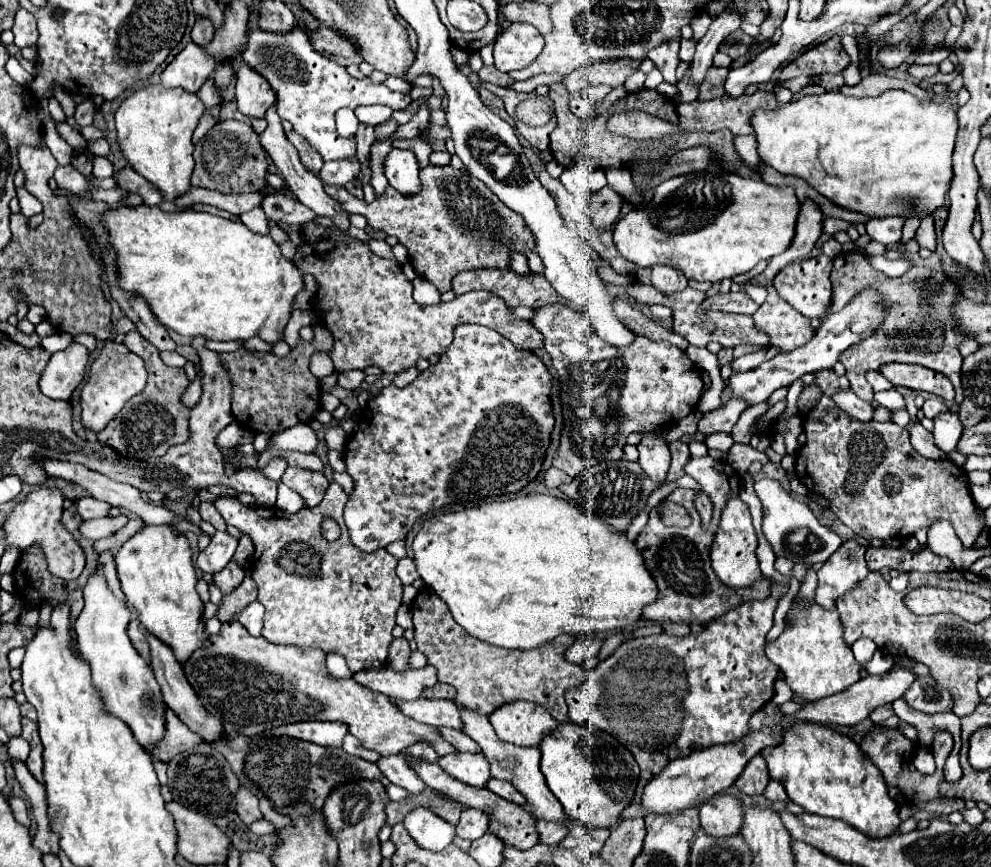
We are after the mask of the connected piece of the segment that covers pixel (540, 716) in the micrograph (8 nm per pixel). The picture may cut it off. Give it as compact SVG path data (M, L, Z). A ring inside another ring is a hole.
M528 701L498 707L488 719L502 741L518 747L538 747L542 737L552 733L558 725L544 707Z

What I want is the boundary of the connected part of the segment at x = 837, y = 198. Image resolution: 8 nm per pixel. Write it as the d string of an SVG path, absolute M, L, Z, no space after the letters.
M826 91L822 95L804 95L796 103L788 103L774 111L756 111L752 117L752 127L754 127L756 141L758 141L758 153L768 165L772 165L776 171L780 171L784 175L802 177L810 187L818 189L822 195L826 195L830 201L834 201L836 205L840 205L844 209L862 213L866 217L874 217L874 219L892 217L892 215L908 219L908 217L920 217L922 215L920 211L930 215L936 209L946 205L948 189L952 183L952 153L954 153L956 131L958 131L958 115L956 115L956 107L952 105L950 97L938 97L938 99L932 97L930 101L920 101L918 97L914 97L906 91L886 91L878 97L860 97L858 99L858 97L842 95L840 91Z

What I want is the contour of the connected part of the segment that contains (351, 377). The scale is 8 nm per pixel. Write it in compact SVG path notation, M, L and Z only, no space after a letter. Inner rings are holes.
M348 371L348 373L342 373L342 375L338 377L338 385L344 387L344 389L354 391L354 389L358 389L358 387L362 385L364 377L366 377L364 371Z

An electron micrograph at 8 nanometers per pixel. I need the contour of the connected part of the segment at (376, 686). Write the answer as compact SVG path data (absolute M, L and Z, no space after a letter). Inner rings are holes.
M384 665L378 669L360 671L354 675L354 681L368 687L370 691L394 697L394 699L418 699L422 689L432 687L436 679L436 669L426 665L424 669L408 669L408 671L394 671L392 667Z

